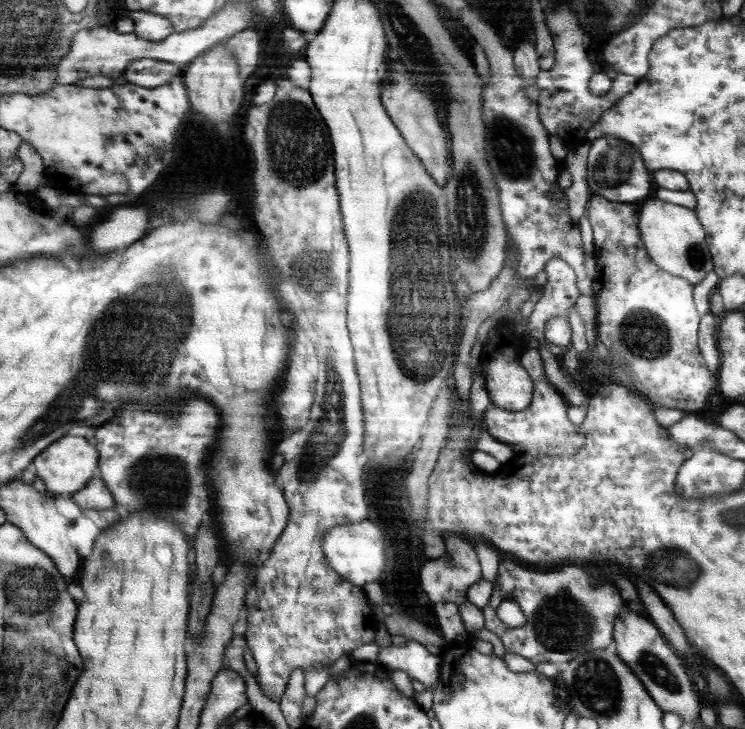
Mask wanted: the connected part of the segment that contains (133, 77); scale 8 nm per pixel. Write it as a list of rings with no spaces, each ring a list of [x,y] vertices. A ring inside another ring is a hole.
[[[146,58],[131,63],[123,76],[129,84],[154,89],[171,82],[178,74],[182,74],[182,70],[170,62]]]

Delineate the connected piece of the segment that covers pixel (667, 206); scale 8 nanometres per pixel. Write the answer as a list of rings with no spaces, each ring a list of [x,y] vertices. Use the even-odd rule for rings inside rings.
[[[654,195],[640,202],[640,230],[643,231],[647,253],[652,262],[663,268],[668,274],[687,279],[691,283],[700,283],[712,272],[712,256],[707,243],[707,232],[702,230],[703,223],[698,222],[694,209],[657,199]]]

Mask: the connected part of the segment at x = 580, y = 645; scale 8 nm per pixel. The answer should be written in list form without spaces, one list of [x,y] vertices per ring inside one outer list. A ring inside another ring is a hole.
[[[502,555],[494,592],[488,605],[481,609],[485,627],[502,640],[506,653],[520,654],[535,665],[551,662],[560,667],[580,654],[605,649],[610,644],[614,637],[615,622],[624,607],[618,587],[602,585],[594,588],[590,584],[590,576],[582,568],[582,562],[551,571],[534,570],[525,564],[522,566],[520,562],[512,556]],[[504,600],[516,602],[520,606],[526,616],[524,626],[510,628],[500,622],[496,610]]]

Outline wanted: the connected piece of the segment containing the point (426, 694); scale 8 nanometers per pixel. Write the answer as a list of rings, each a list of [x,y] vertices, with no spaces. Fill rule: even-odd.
[[[408,641],[402,647],[390,645],[380,647],[377,661],[393,671],[404,671],[413,679],[426,685],[426,689],[413,697],[424,710],[432,710],[434,687],[442,674],[442,659],[426,649],[418,641]]]

